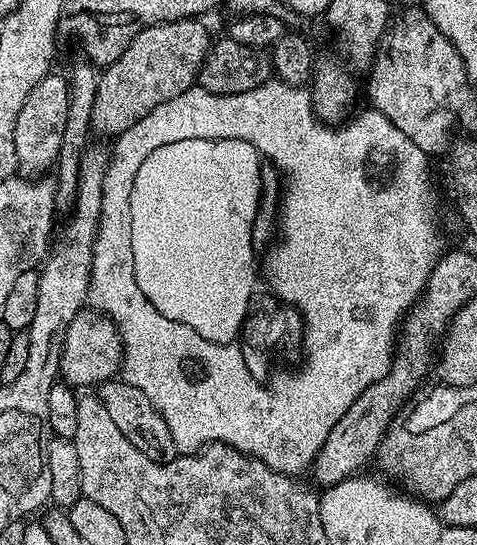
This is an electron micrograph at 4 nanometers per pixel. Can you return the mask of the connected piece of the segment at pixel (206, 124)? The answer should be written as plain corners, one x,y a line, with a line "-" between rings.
272,80
266,82
264,86
258,86
249,92
240,94
214,94
208,90
192,88
181,92
181,96
153,108
153,112
149,112
149,116
137,120
137,124
133,124
123,134
118,135
114,139
115,151
112,149
109,154
103,184
99,231
95,236
93,264
91,265
93,297
89,299
89,302
95,308
99,308
99,264
131,262
131,254
127,254
127,190
131,189
131,178
134,177
136,165
156,143
189,137
211,138
211,134
235,134
235,137
249,138
253,142
259,142
259,146
263,146
268,163
274,165
278,173
285,179
285,184
291,187
291,194
285,190
282,191
283,207
279,210
279,225
277,226
277,234
287,234
287,238
276,237
274,239
273,244
279,250
273,246
270,247
275,254
269,250
268,258
271,262
265,261
263,275
266,278
266,289
270,293
274,294
276,298
285,300
289,306
302,308
303,314
307,315
307,334
311,334
311,338
307,338
307,354
311,354
311,358
307,358
307,370
303,370
303,374
299,374
299,394
295,394
295,398
274,398
273,396
271,404
255,414
255,420
259,426
259,454
255,458
261,460
269,468
273,468
278,474
299,476
306,466
308,469
314,463
317,452
321,452
321,444
325,444
329,432
333,432
333,424
337,424
337,420
341,420
341,416
345,416
345,412
349,412
349,404
353,404
353,400
357,400
357,396
361,396
361,392
365,392
365,388
369,388
369,384
373,384
377,378
389,373
391,359
397,349
397,331
403,321
403,316
423,294
431,270
441,257
439,234
435,231
435,198
431,195
431,170
427,167
429,156
425,152
421,152
421,148
417,148
417,144
413,144
413,140
409,140
409,136
405,136
405,132
401,132
401,128
394,126
384,114
366,113
360,118
352,117
346,123
347,130
339,130
343,128
332,128
328,123
316,118
315,111
311,109
311,91
302,86
290,86
284,82

